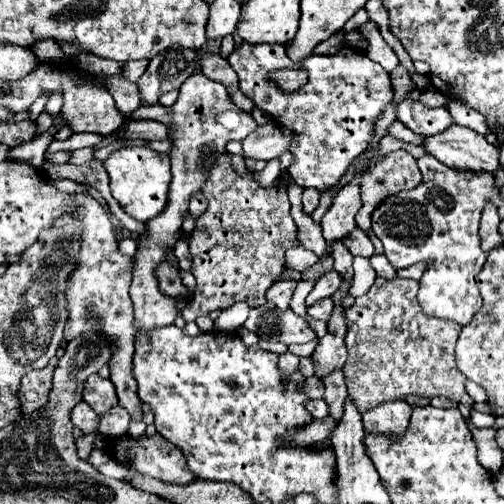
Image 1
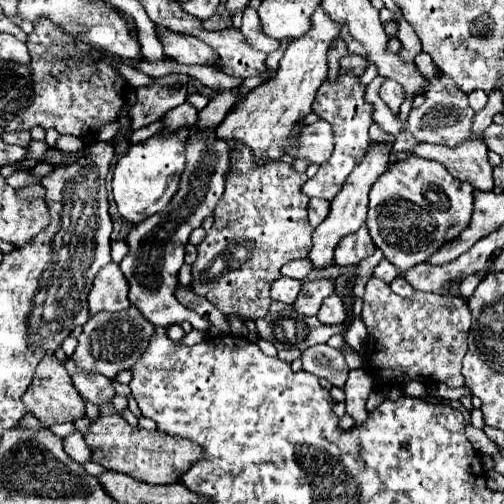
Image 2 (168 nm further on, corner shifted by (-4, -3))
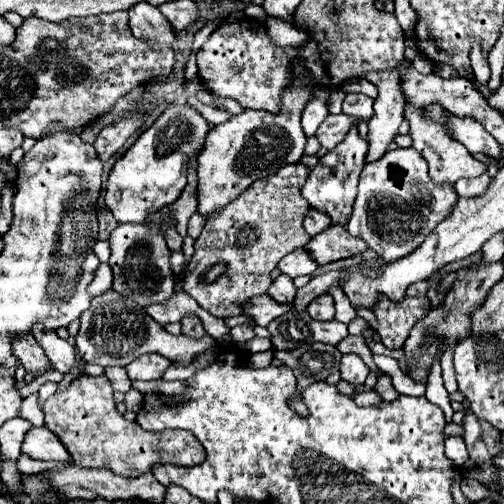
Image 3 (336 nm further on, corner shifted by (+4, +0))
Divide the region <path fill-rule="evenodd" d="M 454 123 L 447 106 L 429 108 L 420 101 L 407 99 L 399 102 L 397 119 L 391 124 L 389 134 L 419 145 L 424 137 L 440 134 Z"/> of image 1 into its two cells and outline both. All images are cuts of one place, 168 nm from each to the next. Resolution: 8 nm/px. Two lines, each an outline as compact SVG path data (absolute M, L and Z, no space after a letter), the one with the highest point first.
M411 99L399 102L397 119L412 133L425 137L440 134L455 123L447 106L429 108Z
M396 119L393 124L391 124L389 128L389 134L395 136L395 138L403 140L404 142L409 142L410 144L416 145L419 145L419 143L421 143L425 137L412 133L409 128L404 126L404 124L398 121L398 119Z

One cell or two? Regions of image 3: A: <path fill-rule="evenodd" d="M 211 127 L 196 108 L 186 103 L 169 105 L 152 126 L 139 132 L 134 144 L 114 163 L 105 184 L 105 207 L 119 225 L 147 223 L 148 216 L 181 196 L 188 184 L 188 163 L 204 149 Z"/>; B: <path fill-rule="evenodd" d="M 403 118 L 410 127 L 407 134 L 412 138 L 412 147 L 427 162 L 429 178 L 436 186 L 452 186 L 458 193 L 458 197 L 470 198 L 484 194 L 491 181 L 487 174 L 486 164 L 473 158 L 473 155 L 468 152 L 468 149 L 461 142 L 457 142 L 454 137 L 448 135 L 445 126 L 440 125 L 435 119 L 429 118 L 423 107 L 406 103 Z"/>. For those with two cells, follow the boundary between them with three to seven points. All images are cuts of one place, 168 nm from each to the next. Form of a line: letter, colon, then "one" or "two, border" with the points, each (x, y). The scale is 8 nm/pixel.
A: one
B: two, border (486, 173), (460, 177), (454, 186)

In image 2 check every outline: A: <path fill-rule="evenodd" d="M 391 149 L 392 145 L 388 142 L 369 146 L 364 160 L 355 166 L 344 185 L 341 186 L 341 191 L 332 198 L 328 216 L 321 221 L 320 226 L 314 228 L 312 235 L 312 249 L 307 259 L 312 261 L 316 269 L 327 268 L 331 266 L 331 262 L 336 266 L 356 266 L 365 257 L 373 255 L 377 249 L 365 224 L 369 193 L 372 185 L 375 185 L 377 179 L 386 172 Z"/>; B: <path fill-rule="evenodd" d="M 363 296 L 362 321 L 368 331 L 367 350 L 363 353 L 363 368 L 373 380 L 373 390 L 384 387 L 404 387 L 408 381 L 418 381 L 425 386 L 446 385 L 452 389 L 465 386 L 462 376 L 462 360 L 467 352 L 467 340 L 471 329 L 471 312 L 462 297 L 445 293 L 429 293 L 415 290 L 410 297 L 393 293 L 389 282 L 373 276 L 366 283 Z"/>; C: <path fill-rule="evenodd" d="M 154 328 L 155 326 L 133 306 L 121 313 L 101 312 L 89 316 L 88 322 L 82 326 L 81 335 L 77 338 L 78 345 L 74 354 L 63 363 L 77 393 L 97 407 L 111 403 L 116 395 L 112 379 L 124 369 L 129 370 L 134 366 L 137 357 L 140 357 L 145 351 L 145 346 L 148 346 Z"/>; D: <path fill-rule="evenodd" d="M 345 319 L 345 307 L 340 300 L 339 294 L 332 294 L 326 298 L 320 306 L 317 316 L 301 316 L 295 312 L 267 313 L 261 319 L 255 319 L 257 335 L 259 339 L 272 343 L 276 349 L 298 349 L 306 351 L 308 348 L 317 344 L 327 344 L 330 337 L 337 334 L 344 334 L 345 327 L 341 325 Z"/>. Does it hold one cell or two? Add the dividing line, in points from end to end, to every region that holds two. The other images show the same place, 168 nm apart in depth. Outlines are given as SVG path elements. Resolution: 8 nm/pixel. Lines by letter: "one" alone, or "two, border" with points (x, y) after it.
A: two, border (364, 224), (354, 232), (347, 234), (335, 246), (333, 261)
B: one
C: two, border (69, 358), (77, 368), (104, 374), (111, 380)
D: two, border (317, 316), (324, 324), (340, 325)

